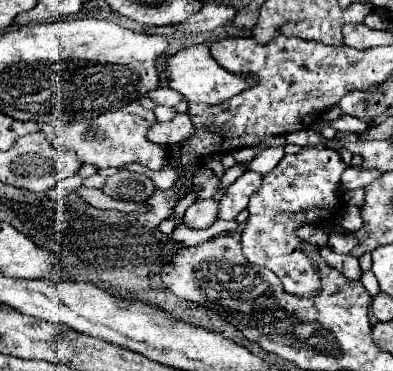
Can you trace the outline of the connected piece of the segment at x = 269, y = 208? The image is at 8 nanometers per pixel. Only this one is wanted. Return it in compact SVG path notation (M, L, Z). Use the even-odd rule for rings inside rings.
M308 147L308 149L302 149L298 155L284 155L284 159L268 175L264 175L264 185L260 185L260 189L250 197L250 203L248 203L250 217L242 233L242 251L250 263L274 271L284 283L284 289L288 293L294 293L300 297L314 297L320 291L318 269L312 267L310 259L302 253L300 249L302 241L294 235L294 229L306 224L326 224L333 216L331 213L342 207L342 199L338 197L337 191L340 175L344 173L346 167L348 165L338 157L334 149Z

